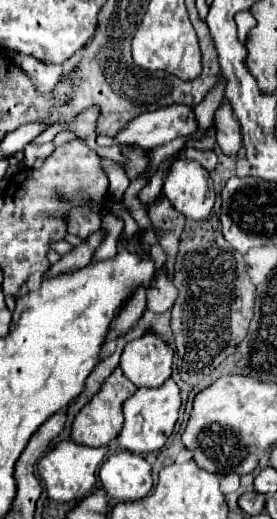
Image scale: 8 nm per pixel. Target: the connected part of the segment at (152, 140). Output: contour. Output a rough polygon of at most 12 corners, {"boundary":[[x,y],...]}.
{"boundary":[[168,105],[138,115],[116,143],[154,149],[194,135],[192,107]]}

